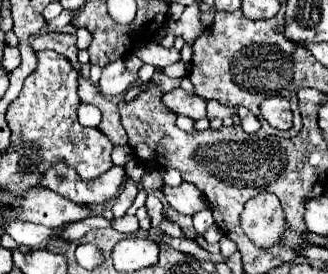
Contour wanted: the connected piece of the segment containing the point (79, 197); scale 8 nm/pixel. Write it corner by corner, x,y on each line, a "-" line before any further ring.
55,164
45,172
41,184
77,204
107,204
121,194
125,180
123,166
111,166
103,176
83,182
73,168

